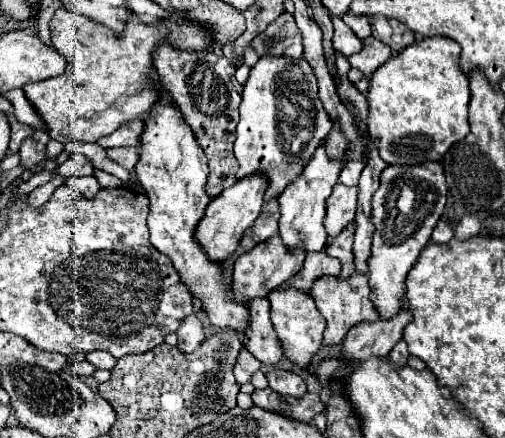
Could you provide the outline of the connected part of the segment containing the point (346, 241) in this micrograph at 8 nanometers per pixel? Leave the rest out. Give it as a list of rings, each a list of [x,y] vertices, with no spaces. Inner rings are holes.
[[[350,222],[340,236],[328,240],[324,252],[332,258],[340,258],[342,262],[342,270],[338,274],[338,278],[350,278],[354,274],[354,254],[352,254],[352,240],[354,240],[354,230],[356,230],[356,222]]]

